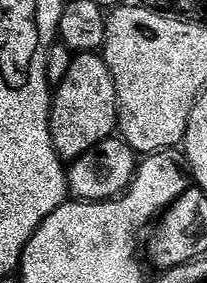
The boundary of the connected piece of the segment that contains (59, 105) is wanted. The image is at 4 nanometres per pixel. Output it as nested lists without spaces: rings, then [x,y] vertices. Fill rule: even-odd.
[[[93,52],[78,53],[69,66],[69,74],[65,74],[51,97],[51,137],[57,154],[65,162],[81,158],[81,154],[93,150],[97,142],[108,139],[116,131],[118,123],[119,101],[115,99],[115,83],[109,66],[103,61],[102,55]]]

